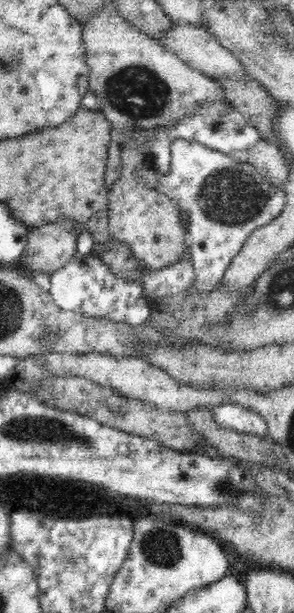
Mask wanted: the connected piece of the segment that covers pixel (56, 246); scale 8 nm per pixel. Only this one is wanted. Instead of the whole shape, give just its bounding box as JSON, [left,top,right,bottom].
[17,218,85,276]

